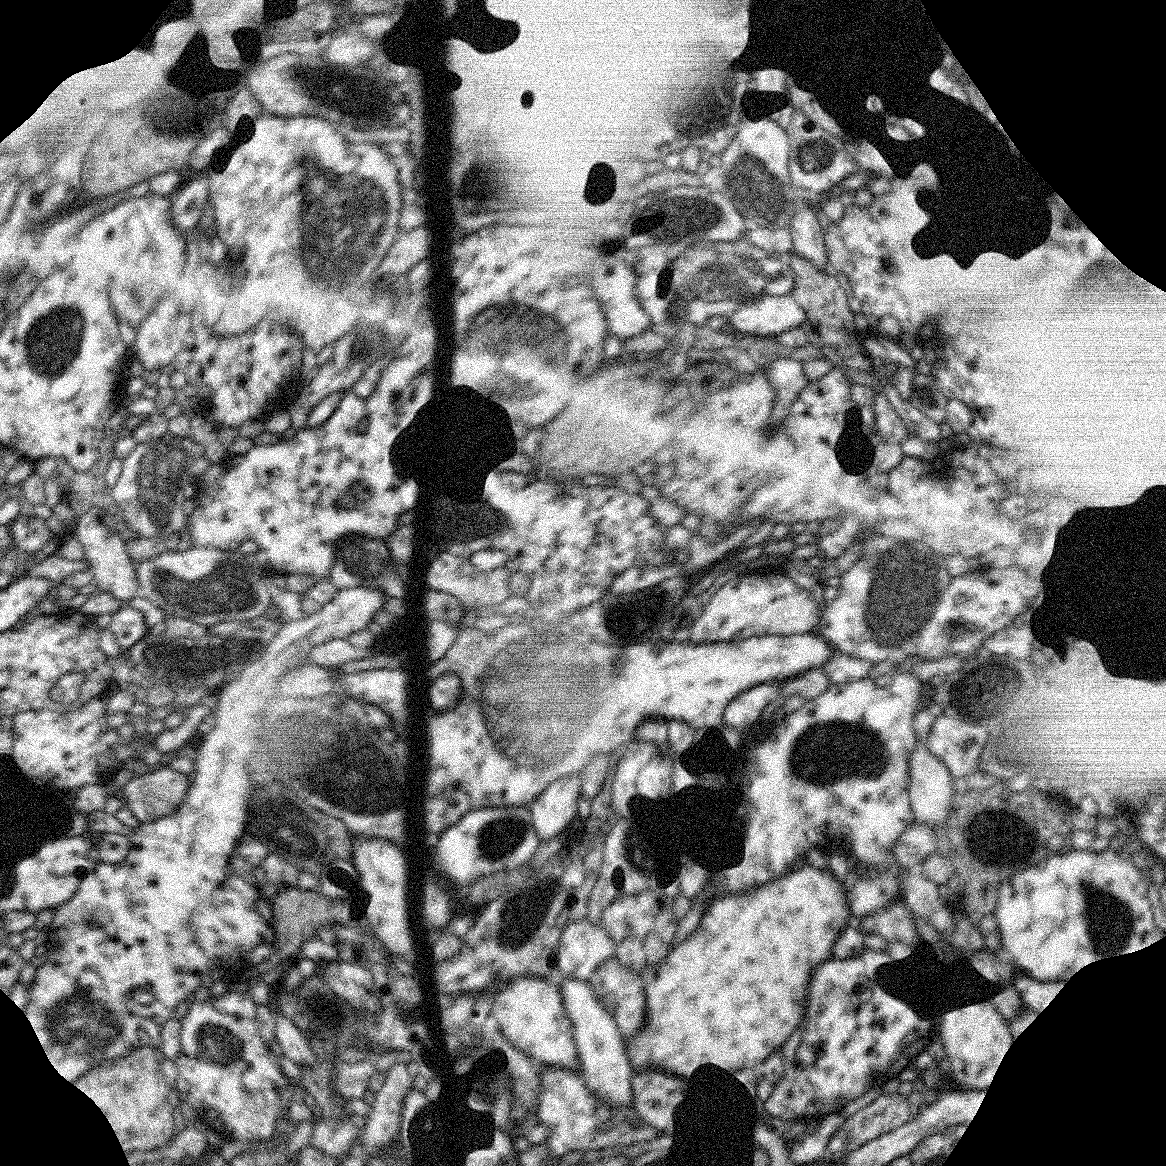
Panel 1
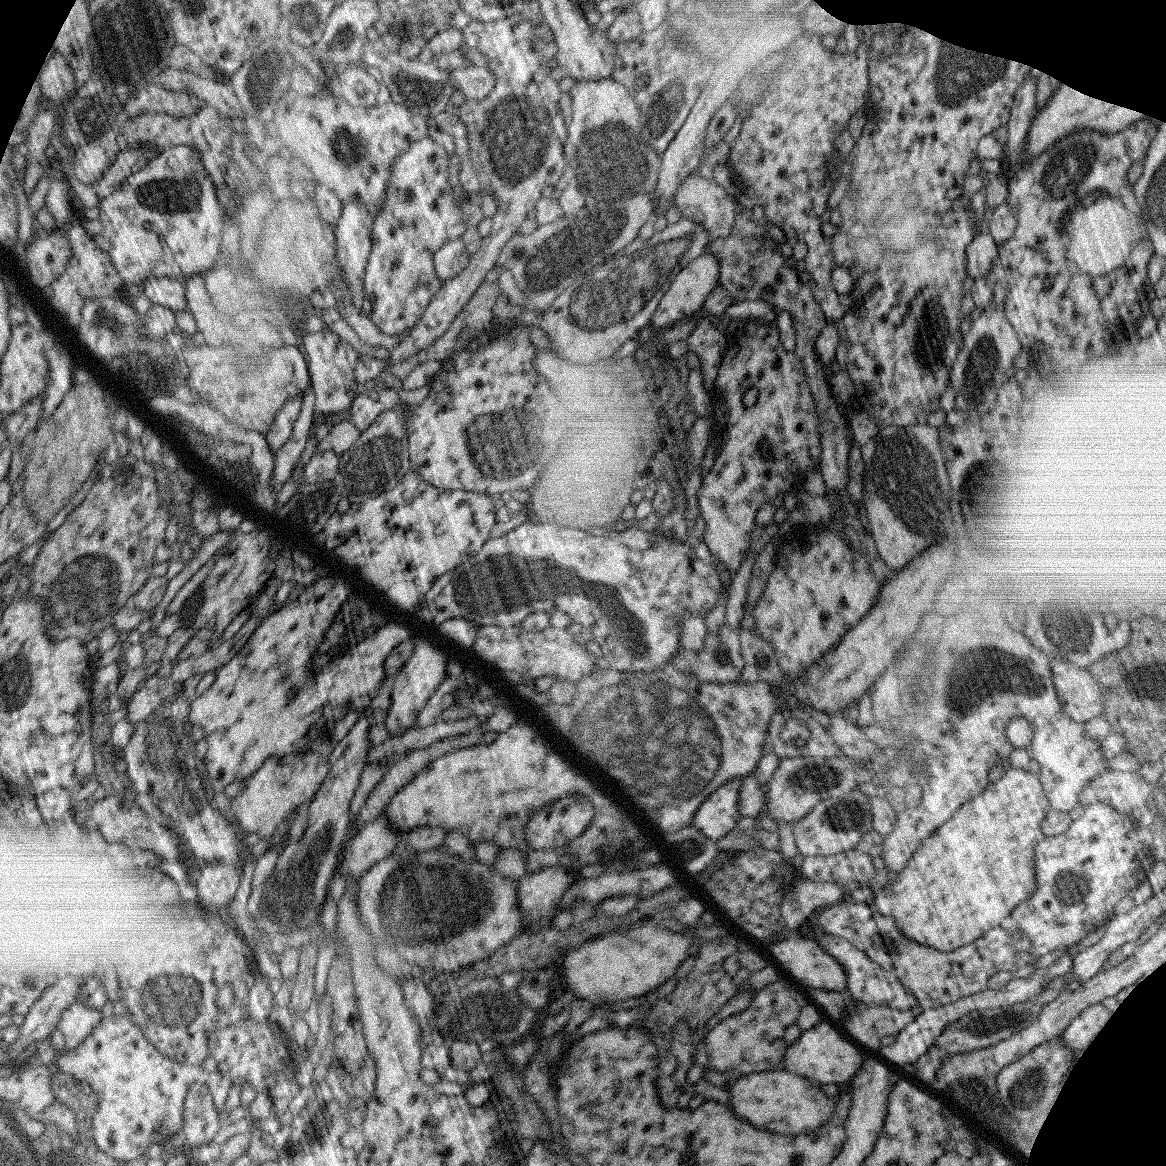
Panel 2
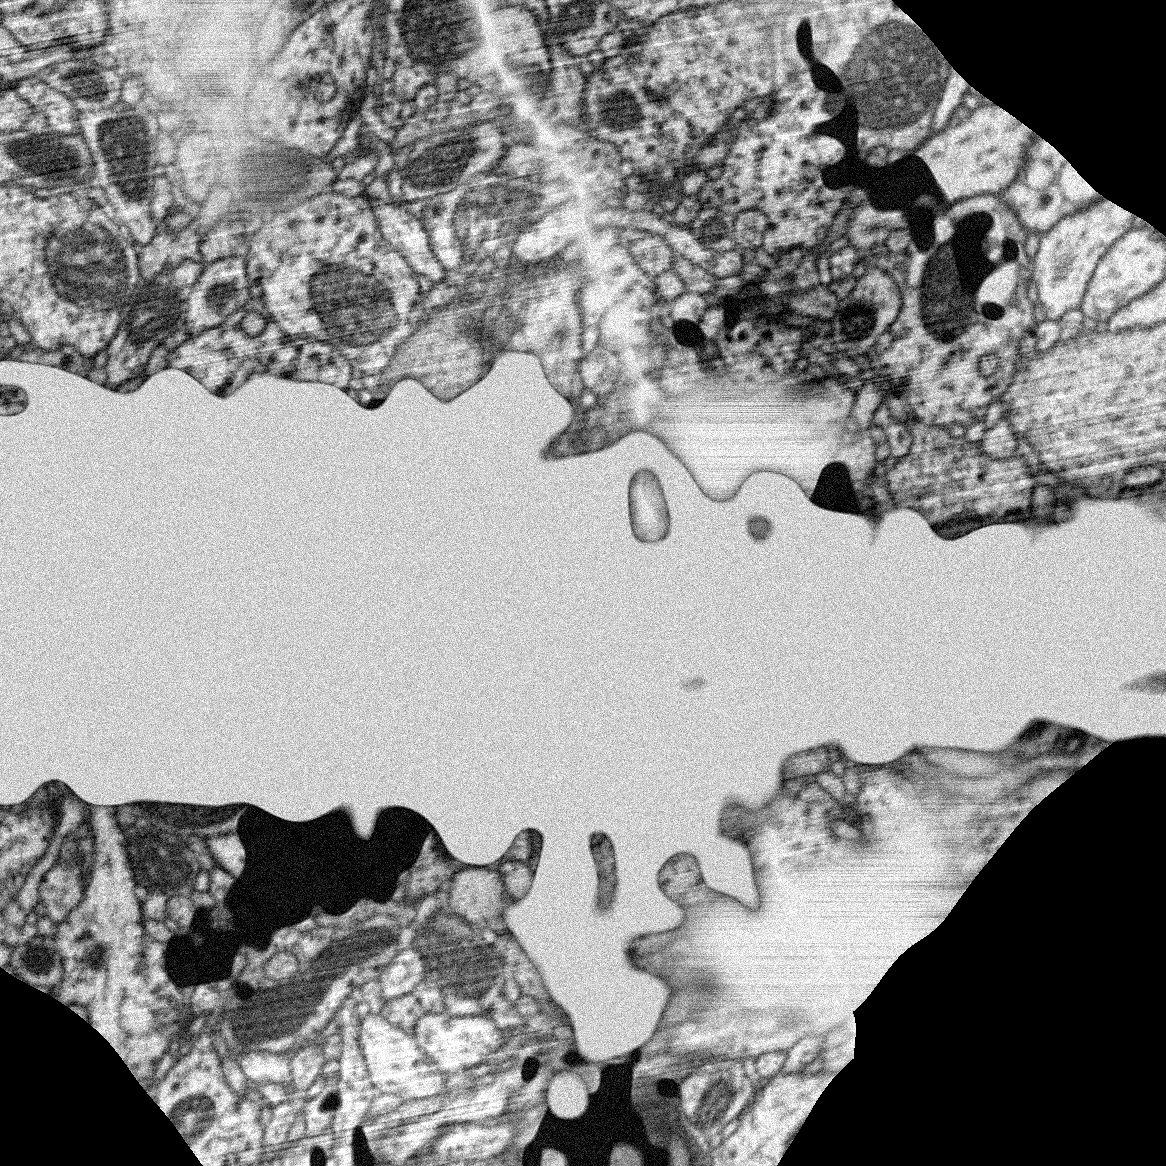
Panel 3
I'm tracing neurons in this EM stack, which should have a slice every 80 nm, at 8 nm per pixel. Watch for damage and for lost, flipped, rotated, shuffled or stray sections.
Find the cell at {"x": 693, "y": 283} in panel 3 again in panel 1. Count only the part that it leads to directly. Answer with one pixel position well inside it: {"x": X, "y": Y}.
{"x": 890, "y": 426}

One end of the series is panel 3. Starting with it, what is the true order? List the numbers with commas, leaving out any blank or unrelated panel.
3, 1, 2

